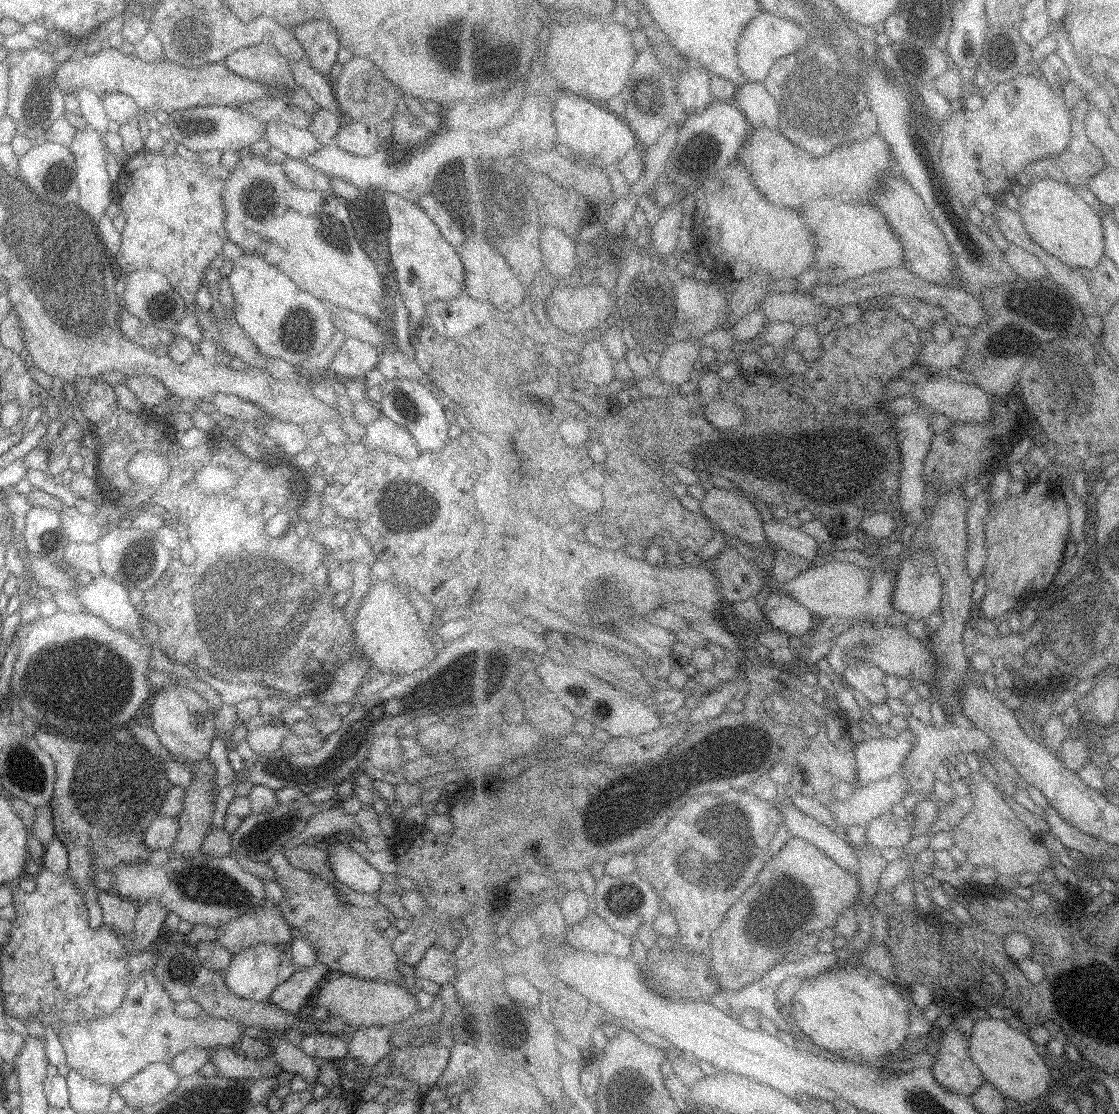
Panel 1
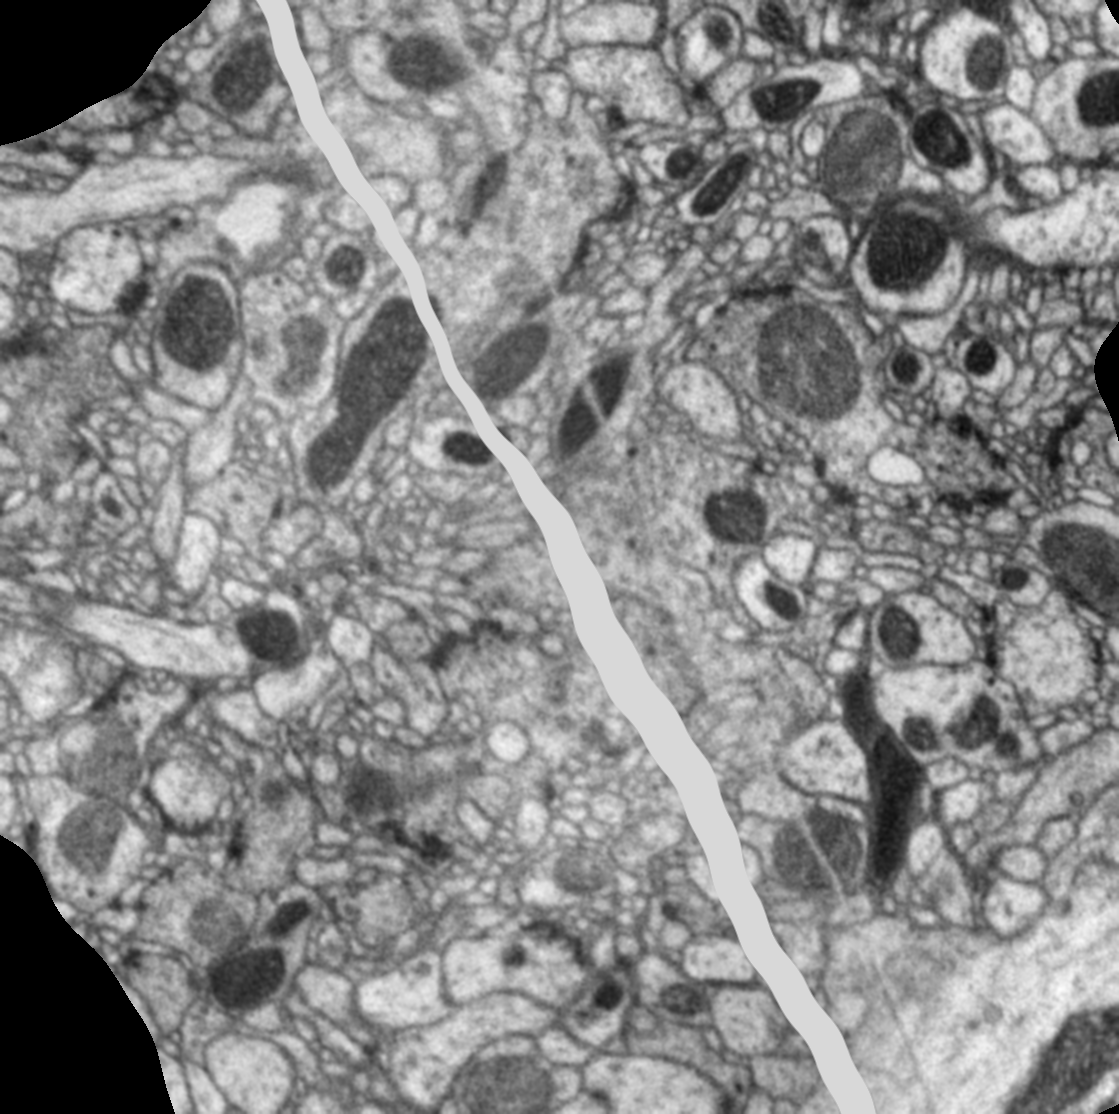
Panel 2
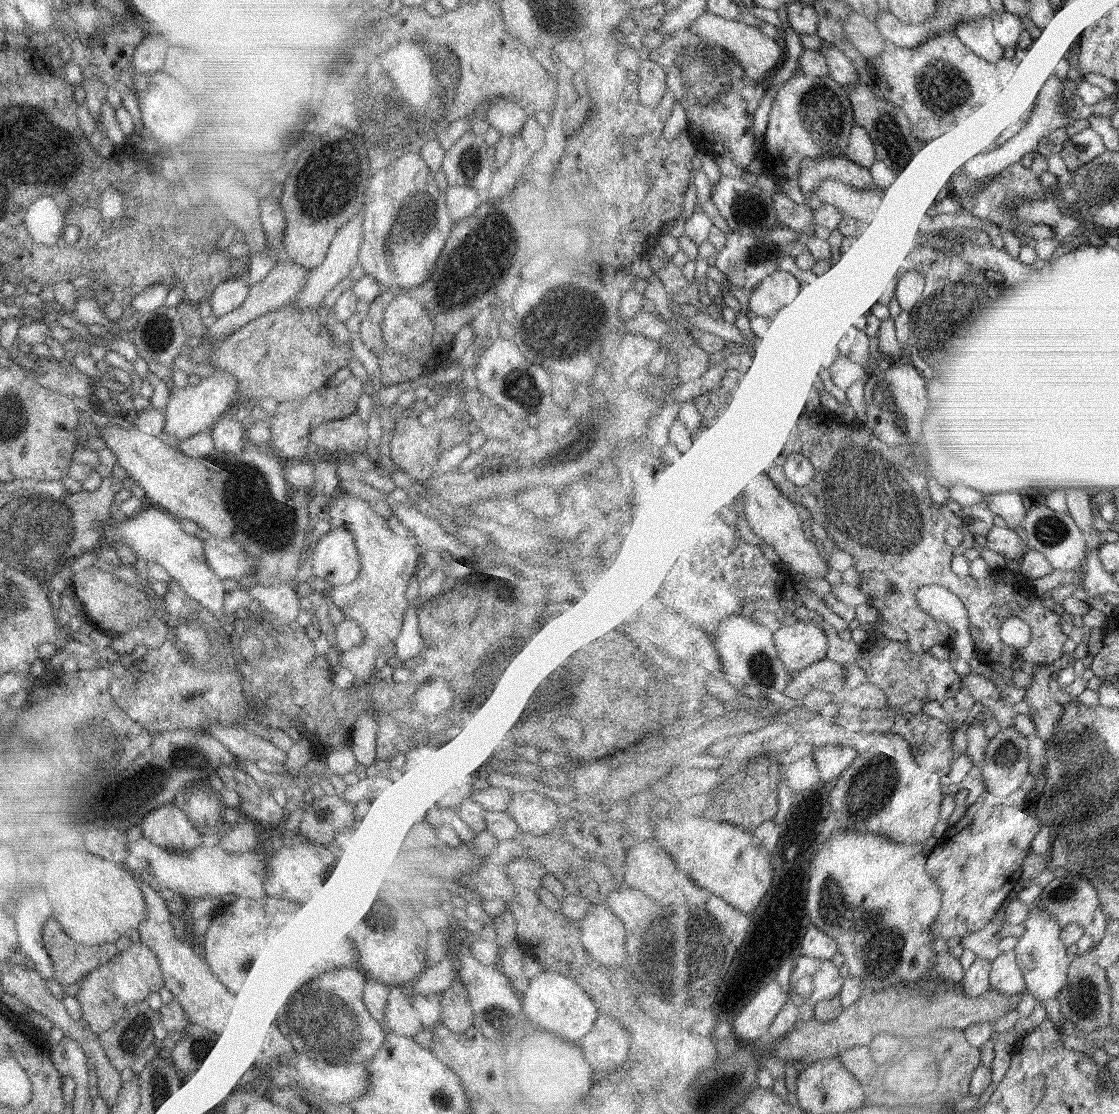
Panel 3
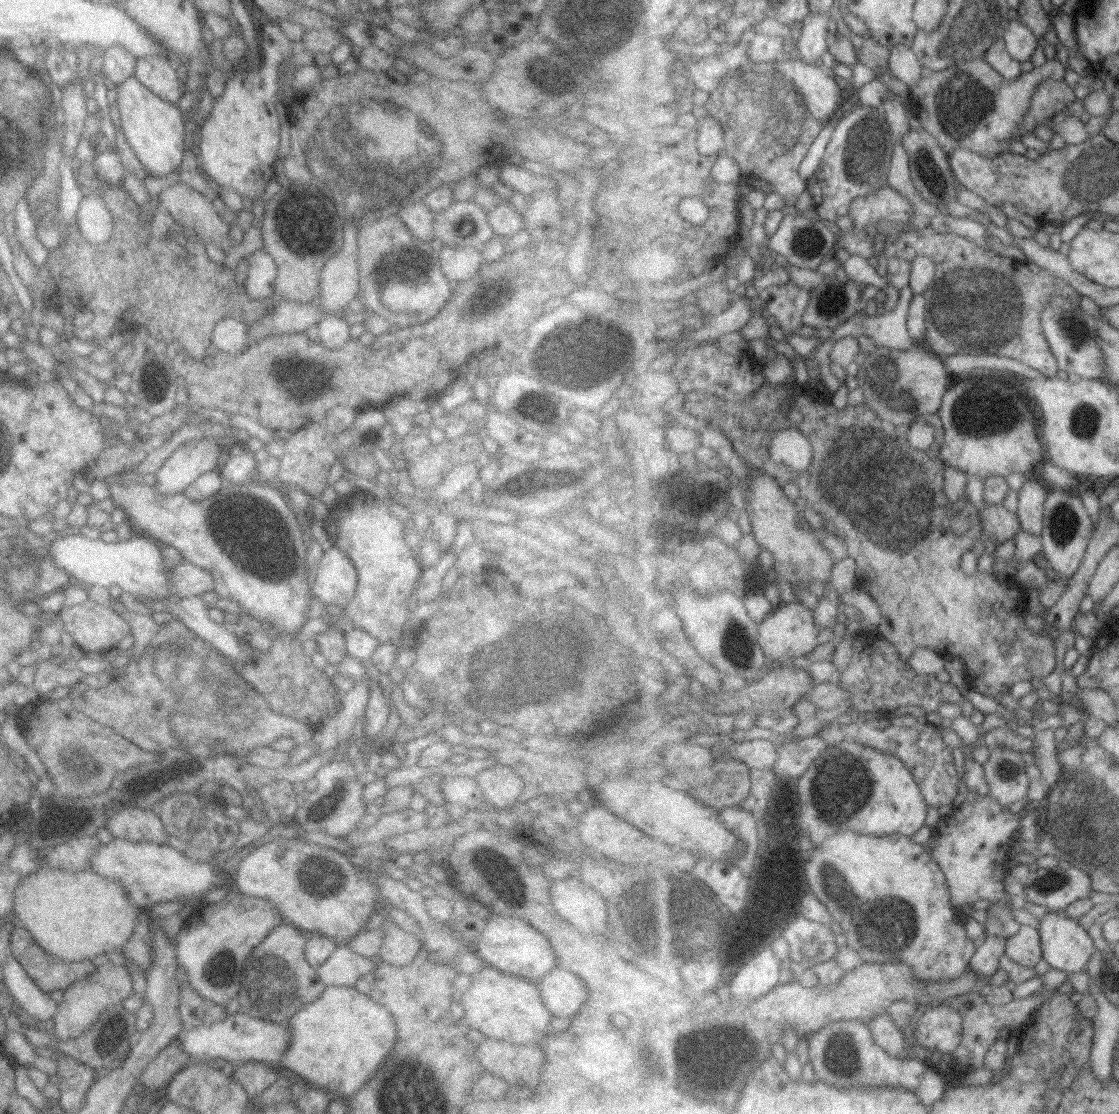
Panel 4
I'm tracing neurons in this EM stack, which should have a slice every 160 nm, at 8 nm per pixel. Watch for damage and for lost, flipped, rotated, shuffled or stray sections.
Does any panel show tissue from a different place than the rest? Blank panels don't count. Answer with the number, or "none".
none

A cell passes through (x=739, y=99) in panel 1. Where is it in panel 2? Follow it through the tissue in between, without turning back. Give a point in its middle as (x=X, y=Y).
(x=561, y=1050)

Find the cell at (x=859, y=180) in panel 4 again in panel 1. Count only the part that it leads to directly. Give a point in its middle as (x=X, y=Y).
(x=254, y=971)

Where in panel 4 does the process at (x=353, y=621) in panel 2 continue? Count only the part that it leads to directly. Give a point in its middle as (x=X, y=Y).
(x=335, y=583)

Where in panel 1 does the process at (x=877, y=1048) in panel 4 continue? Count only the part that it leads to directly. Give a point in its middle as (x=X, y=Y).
(x=317, y=41)

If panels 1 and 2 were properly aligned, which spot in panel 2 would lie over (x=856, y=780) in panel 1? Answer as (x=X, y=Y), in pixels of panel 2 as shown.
(x=209, y=499)

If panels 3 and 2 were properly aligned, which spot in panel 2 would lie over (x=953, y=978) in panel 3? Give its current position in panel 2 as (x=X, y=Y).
(x=1099, y=738)

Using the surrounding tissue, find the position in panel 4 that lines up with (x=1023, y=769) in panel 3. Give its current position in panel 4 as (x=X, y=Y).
(x=1016, y=786)

